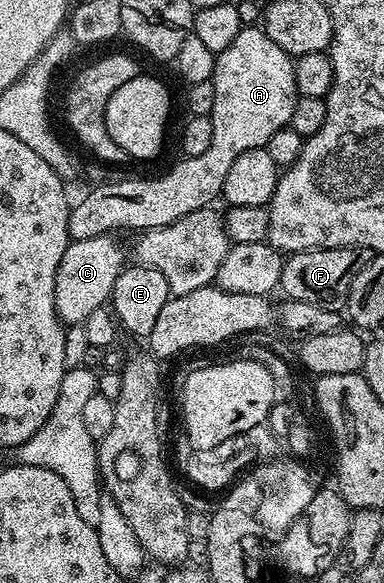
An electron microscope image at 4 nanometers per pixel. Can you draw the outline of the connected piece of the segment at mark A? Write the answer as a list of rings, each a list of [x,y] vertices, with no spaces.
[[[258,26],[244,27],[242,31],[237,33],[237,37],[233,39],[229,49],[218,52],[215,56],[215,73],[211,76],[211,84],[213,85],[213,93],[217,93],[217,101],[213,101],[213,113],[210,115],[213,121],[213,142],[209,145],[209,149],[205,149],[205,153],[201,153],[201,157],[196,159],[180,158],[180,163],[175,163],[168,169],[164,175],[159,175],[156,179],[123,179],[120,183],[103,183],[100,187],[95,187],[79,204],[74,204],[69,213],[69,236],[71,239],[88,239],[89,237],[101,237],[112,233],[119,233],[119,230],[135,231],[134,233],[142,233],[151,231],[154,227],[164,227],[173,221],[177,221],[181,217],[185,217],[194,211],[201,211],[212,206],[214,199],[218,200],[223,193],[225,185],[225,177],[229,173],[230,166],[233,161],[237,161],[237,157],[241,157],[241,153],[245,153],[249,149],[257,149],[258,147],[266,147],[269,137],[273,137],[273,133],[277,133],[282,127],[290,124],[293,117],[293,109],[295,108],[295,100],[297,92],[295,90],[295,65],[292,56],[285,53],[285,49],[281,49],[281,45],[273,45],[273,41]]]

